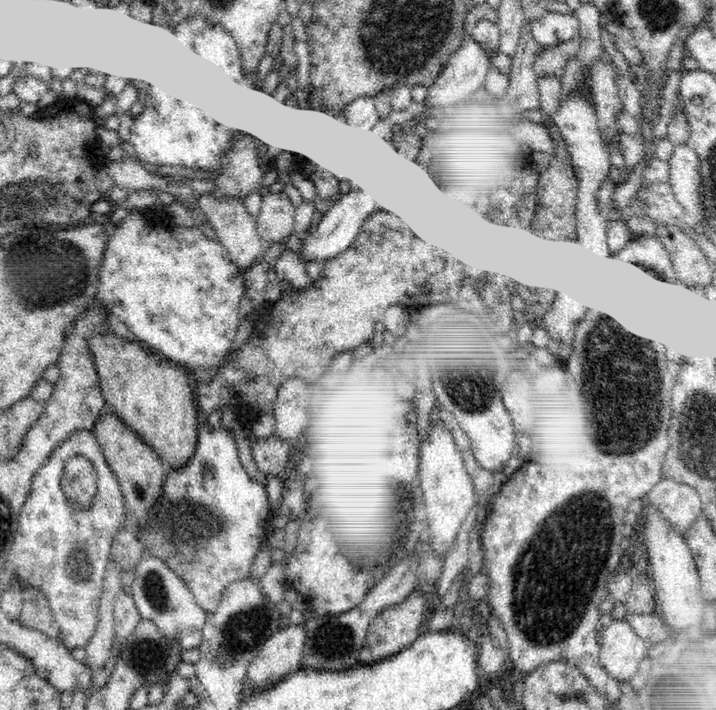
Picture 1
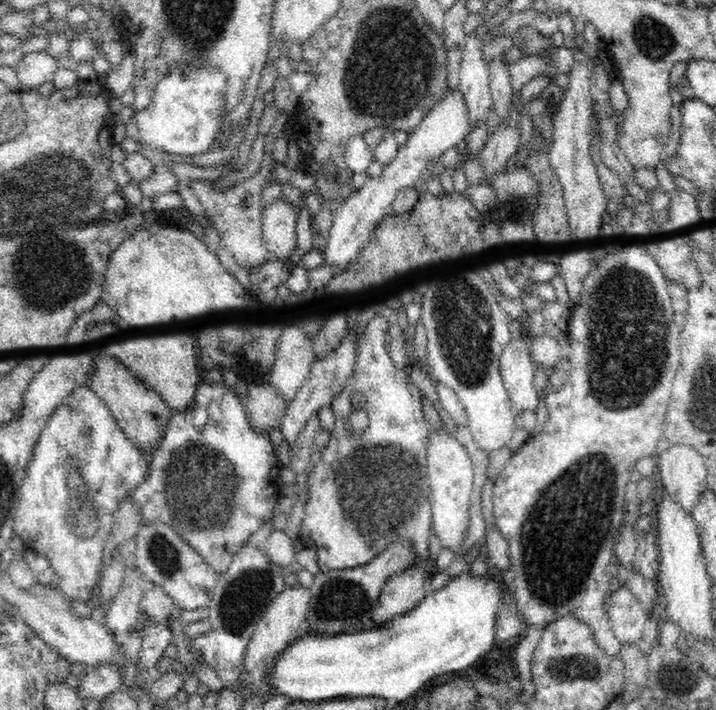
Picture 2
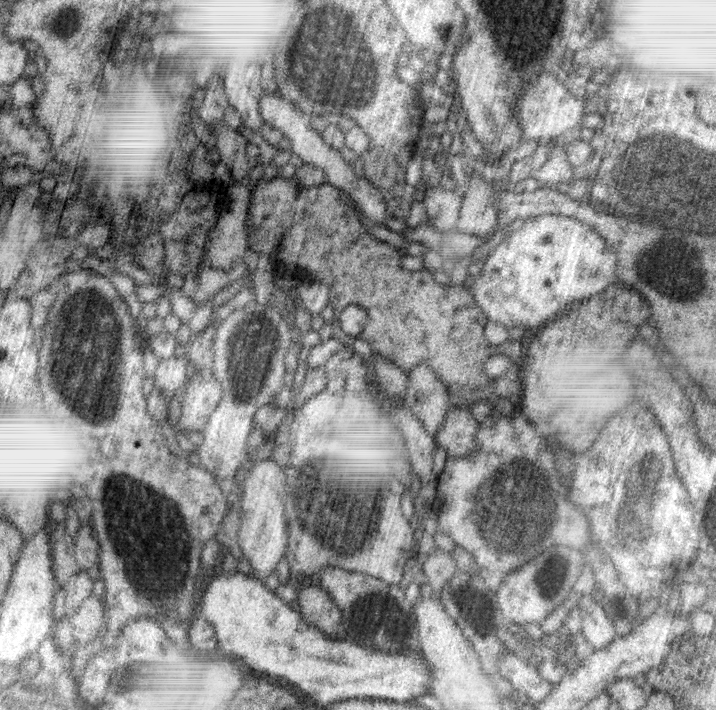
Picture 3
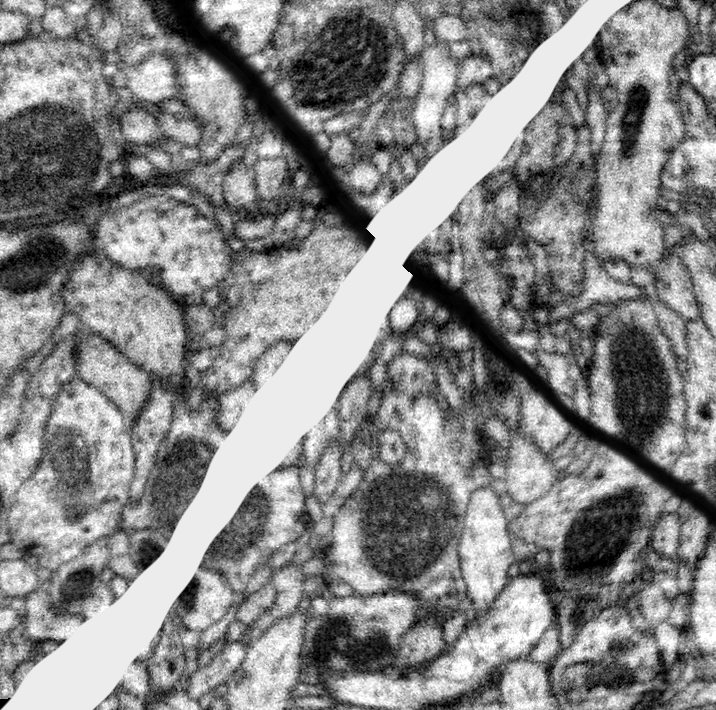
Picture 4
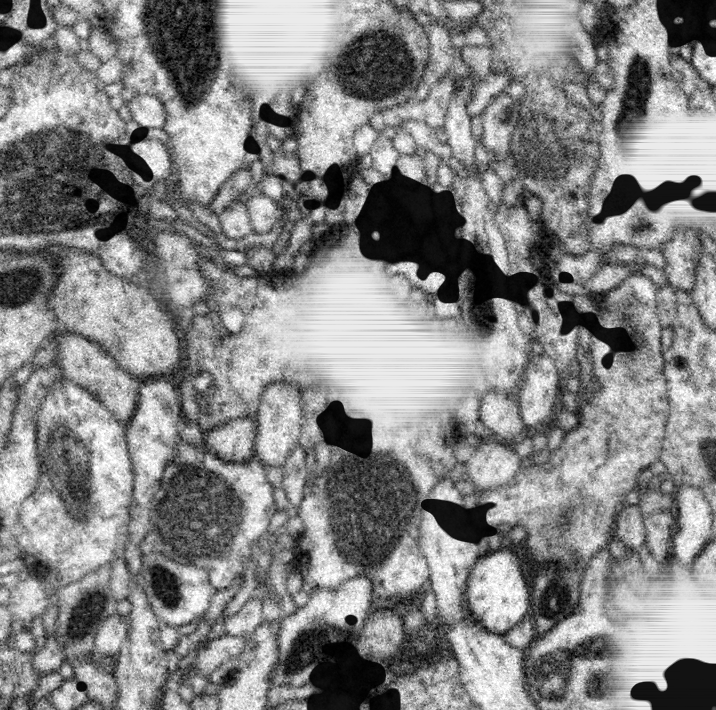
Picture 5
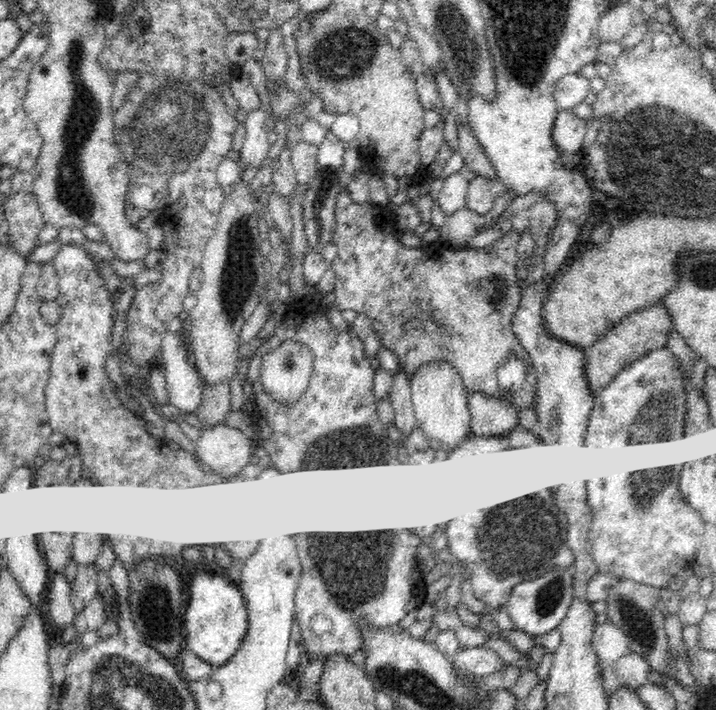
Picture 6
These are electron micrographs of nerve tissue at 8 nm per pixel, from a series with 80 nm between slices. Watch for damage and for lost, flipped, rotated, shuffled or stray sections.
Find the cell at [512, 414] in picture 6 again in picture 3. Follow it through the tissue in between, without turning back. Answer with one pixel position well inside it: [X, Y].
[457, 436]

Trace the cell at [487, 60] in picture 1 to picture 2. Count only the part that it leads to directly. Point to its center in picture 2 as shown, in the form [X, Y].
[450, 122]

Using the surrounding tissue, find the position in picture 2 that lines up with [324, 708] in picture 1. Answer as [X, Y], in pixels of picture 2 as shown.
[338, 666]

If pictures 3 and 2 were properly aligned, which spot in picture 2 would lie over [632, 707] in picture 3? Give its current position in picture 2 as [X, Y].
[82, 696]

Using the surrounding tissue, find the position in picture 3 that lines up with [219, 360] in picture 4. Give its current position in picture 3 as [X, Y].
[491, 387]

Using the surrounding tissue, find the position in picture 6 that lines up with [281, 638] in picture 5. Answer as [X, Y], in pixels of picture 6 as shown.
[436, 664]

